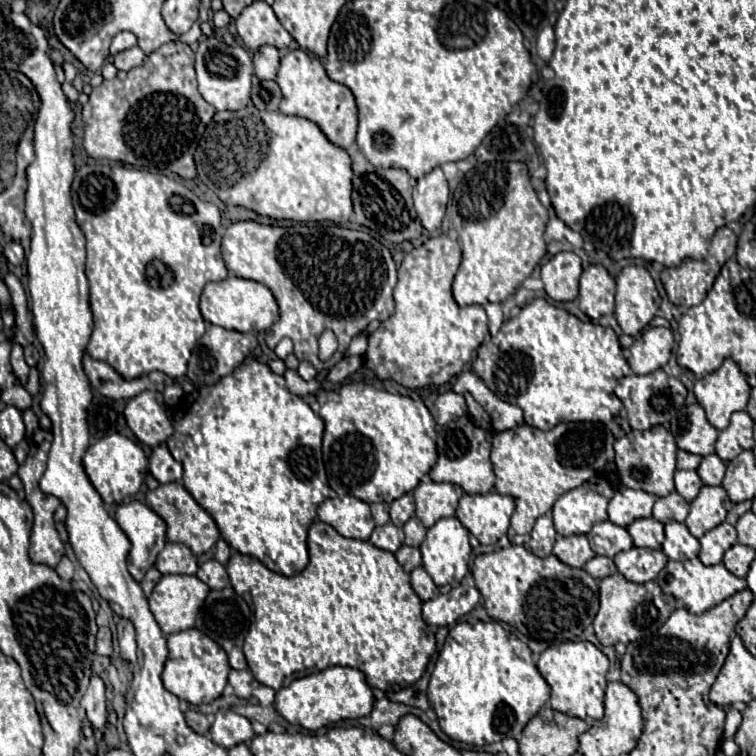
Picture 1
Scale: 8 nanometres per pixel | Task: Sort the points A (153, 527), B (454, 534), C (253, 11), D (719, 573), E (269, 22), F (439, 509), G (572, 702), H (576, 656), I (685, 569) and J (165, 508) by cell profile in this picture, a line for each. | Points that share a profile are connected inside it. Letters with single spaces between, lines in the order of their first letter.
A
B
C E
D I
F
G H
J

